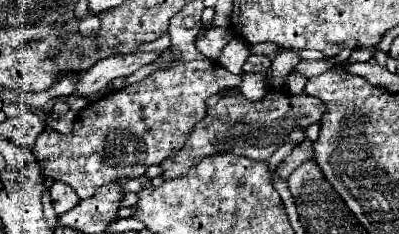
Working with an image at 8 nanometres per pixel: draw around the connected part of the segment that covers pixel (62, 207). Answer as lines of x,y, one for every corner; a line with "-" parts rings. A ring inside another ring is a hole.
52,182
50,194
52,194
52,204
54,204
56,214
64,214
80,202
78,194
68,184
62,184
62,182

